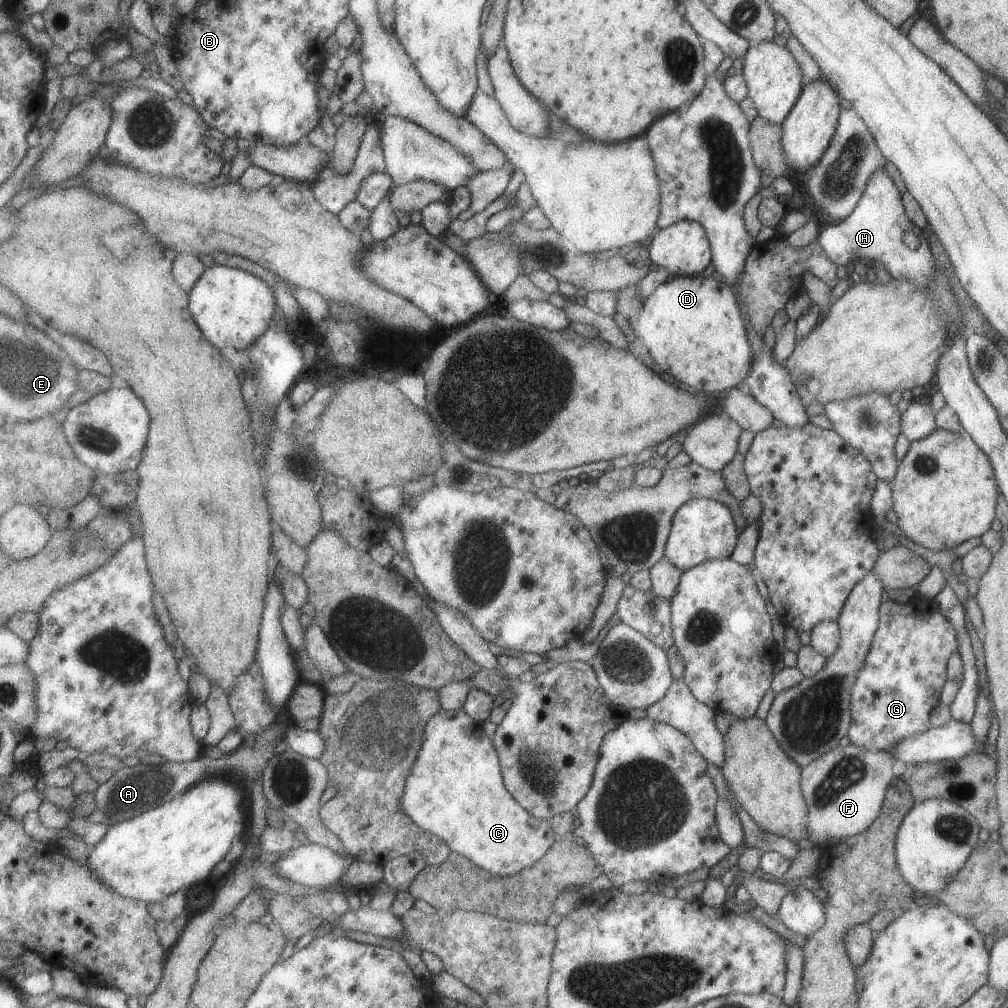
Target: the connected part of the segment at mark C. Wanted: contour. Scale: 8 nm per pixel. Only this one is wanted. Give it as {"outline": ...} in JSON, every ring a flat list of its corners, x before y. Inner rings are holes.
{"outline":[[442,708,431,721,428,722,427,729,425,729,426,739,424,745,421,747,419,757,417,757,416,764,413,765,412,774,407,780,405,785,404,797,402,798,402,805,404,809,409,813,409,816,419,825,422,829,436,834,439,838,442,838,445,844,451,847,452,852,458,852,465,855,471,863,476,863,482,869,488,870,490,873,499,877,507,877,509,875,516,875,521,871,529,868,531,865,535,865,537,861,540,861,552,846,559,840,552,821,539,820,534,817,524,806,521,806,520,802,513,796,513,793,508,789,508,786,504,781,504,774,502,773,502,764,500,761,500,754,497,752,496,746,493,741,483,730,483,724,473,718,464,708,456,711,448,711]]}

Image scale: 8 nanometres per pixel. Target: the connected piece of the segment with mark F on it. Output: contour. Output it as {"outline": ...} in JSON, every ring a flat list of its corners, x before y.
{"outline":[[855,745,828,750,800,768,800,791,807,807,806,838,814,843,863,832,881,814,886,790,893,782,894,756]]}

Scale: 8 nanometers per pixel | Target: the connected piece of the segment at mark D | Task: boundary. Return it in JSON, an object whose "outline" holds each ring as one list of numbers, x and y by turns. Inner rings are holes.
{"outline":[[703,275,672,277,657,286,643,299,641,318,637,320,637,334,654,364,692,392,703,390,708,394,719,395,723,390,737,386,749,372,752,346,746,335,745,319,741,316,736,294,713,275,706,278]]}

